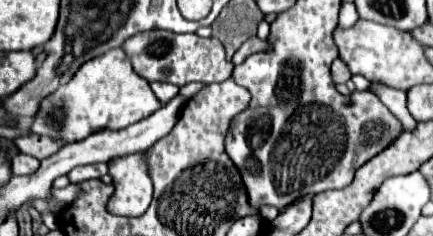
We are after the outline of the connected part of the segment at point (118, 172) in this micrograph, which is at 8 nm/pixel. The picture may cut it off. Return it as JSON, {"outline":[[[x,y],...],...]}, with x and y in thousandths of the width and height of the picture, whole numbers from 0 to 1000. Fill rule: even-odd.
{"outline":[[[337,644],[263,669],[249,686],[268,814],[249,856],[249,890],[273,915],[323,915],[351,847],[351,754],[337,686]]]}

